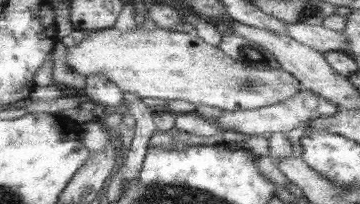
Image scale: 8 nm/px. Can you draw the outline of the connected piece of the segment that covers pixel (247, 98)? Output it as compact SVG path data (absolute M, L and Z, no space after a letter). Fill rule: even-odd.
M115 26L111 29L90 31L77 45L68 47L67 65L86 78L100 75L113 80L124 92L133 92L142 98L186 100L198 106L217 107L222 111L238 112L259 110L278 105L304 91L303 84L293 74L281 68L260 69L248 66L228 56L221 48L206 42L196 32L170 31L156 26L153 30L143 27L122 32Z

